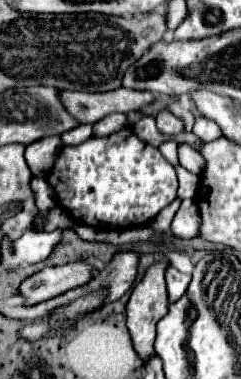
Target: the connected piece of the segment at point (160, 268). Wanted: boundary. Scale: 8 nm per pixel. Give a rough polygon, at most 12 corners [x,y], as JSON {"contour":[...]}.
{"contour":[[166,261],[134,287],[128,331],[138,355],[154,353],[156,323],[168,313]]}

